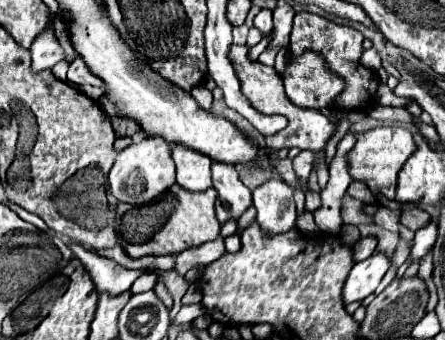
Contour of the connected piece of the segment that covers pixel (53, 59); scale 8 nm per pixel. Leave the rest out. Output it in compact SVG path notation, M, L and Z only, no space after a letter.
M46 29L34 39L32 43L32 69L34 71L52 69L56 63L64 59L66 55L58 37L54 35L54 29Z

